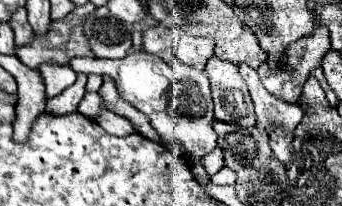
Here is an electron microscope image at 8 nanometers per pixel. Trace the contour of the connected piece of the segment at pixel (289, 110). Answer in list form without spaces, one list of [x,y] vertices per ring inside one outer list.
[[[237,64],[237,66],[239,66],[239,72],[241,72],[243,80],[247,82],[251,100],[255,104],[257,126],[267,128],[271,124],[279,124],[285,130],[293,130],[299,124],[299,120],[303,118],[303,110],[299,106],[295,106],[295,104],[289,104],[289,102],[269,94],[263,88],[255,68],[251,68],[247,64]]]

